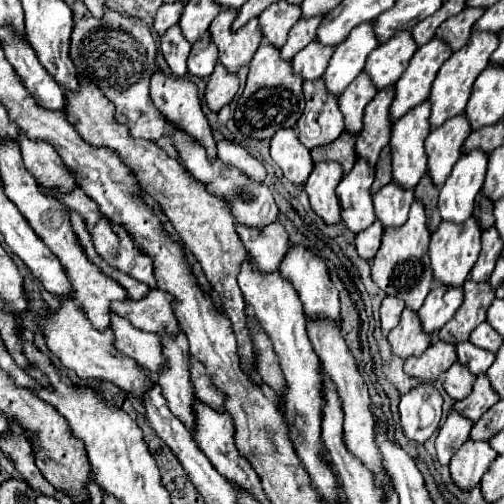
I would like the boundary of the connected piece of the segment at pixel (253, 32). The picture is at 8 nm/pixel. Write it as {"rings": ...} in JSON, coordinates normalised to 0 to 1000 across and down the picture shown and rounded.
{"rings":[[[440,16],[429,40],[417,48],[421,83],[433,95],[433,123],[456,143],[468,147],[480,131],[492,131],[504,103],[520,83],[520,67],[512,56],[512,40],[496,40],[472,63],[456,63],[456,48],[468,32],[468,20]]]}

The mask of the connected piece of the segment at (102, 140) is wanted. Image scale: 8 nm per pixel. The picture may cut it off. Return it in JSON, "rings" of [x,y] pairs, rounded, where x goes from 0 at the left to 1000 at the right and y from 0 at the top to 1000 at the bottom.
{"rings":[[[163,159],[163,183],[155,183],[155,190],[131,190],[131,202],[135,202],[131,206],[135,242],[155,258],[163,278],[171,278],[175,286],[210,290],[210,294],[230,298],[242,310],[242,317],[250,317],[250,325],[258,325],[258,333],[266,333],[266,341],[274,341],[274,349],[282,349],[282,365],[290,365],[290,373],[298,373],[298,389],[306,389],[306,397],[321,397],[321,405],[329,405],[329,413],[337,413],[333,433],[337,433],[337,444],[345,448],[349,468],[357,472],[365,492],[397,520],[405,548],[413,552],[417,567],[433,579],[433,587],[440,595],[440,611],[460,639],[464,663],[472,671],[472,706],[480,714],[476,718],[480,734],[500,754],[512,754],[508,734],[504,734],[508,698],[504,698],[504,683],[500,683],[496,655],[492,655],[484,591],[480,591],[480,579],[468,563],[472,540],[476,540],[480,524],[496,512],[496,504],[488,500],[488,492],[468,460],[460,405],[444,393],[417,385],[409,377],[409,365],[381,353],[373,345],[373,337],[353,317],[337,313],[302,278],[266,274],[250,250],[242,250],[226,238],[226,206],[218,206],[218,198],[210,198],[206,187],[187,167]]]}

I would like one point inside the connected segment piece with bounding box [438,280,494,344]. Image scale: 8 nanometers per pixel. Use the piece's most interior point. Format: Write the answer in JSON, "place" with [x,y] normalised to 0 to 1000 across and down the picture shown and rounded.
{"place":[946,589]}

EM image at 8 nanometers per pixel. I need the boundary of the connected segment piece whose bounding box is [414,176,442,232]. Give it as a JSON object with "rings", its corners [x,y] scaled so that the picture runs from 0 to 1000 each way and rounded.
{"rings":[[[841,349],[829,369],[821,373],[821,397],[833,397],[841,405],[841,417],[845,417],[845,429],[849,429],[849,456],[861,460],[877,437],[869,437],[869,413],[865,413],[865,401],[869,401],[869,373],[857,365],[853,349]]]}

